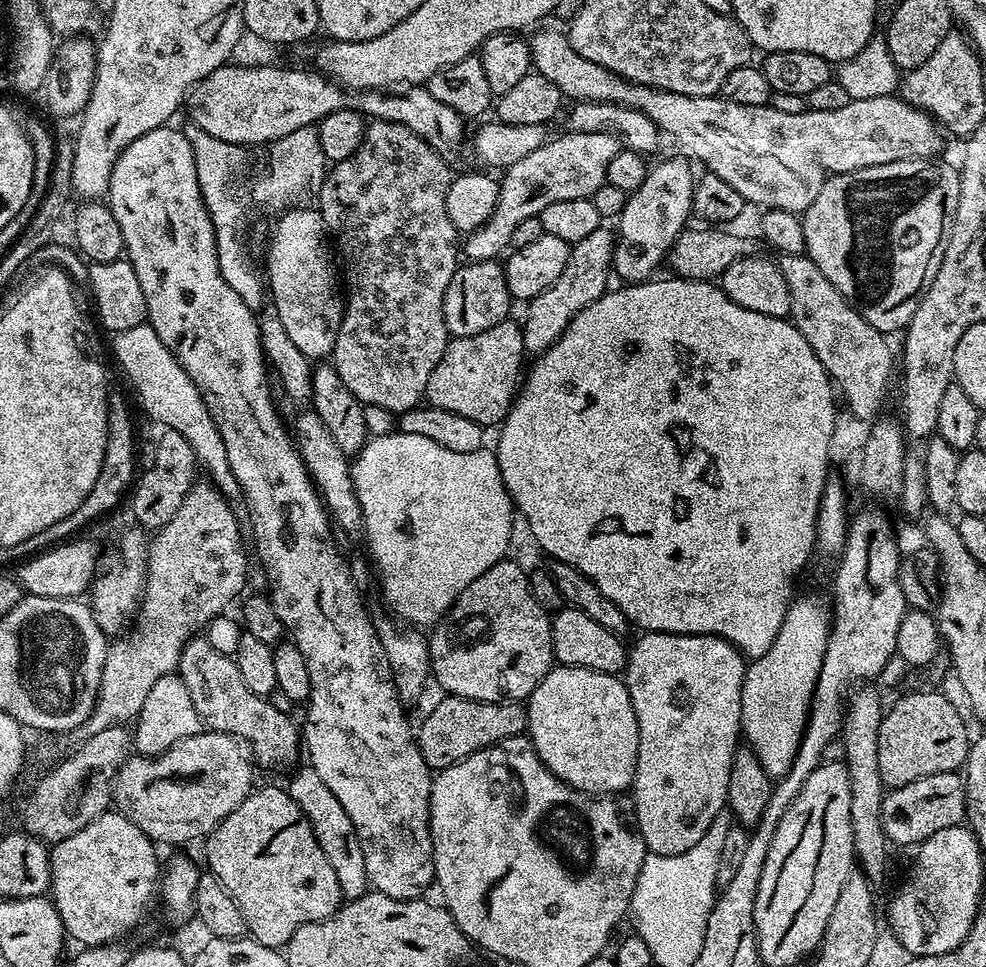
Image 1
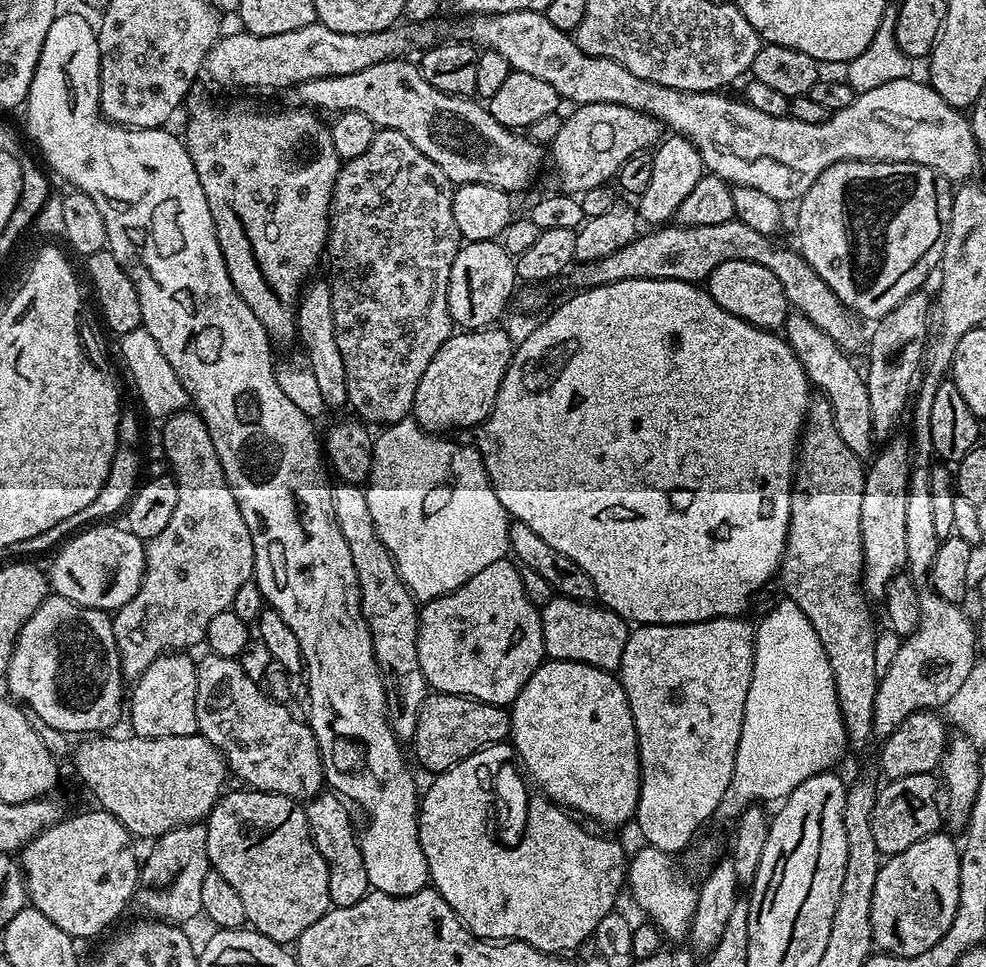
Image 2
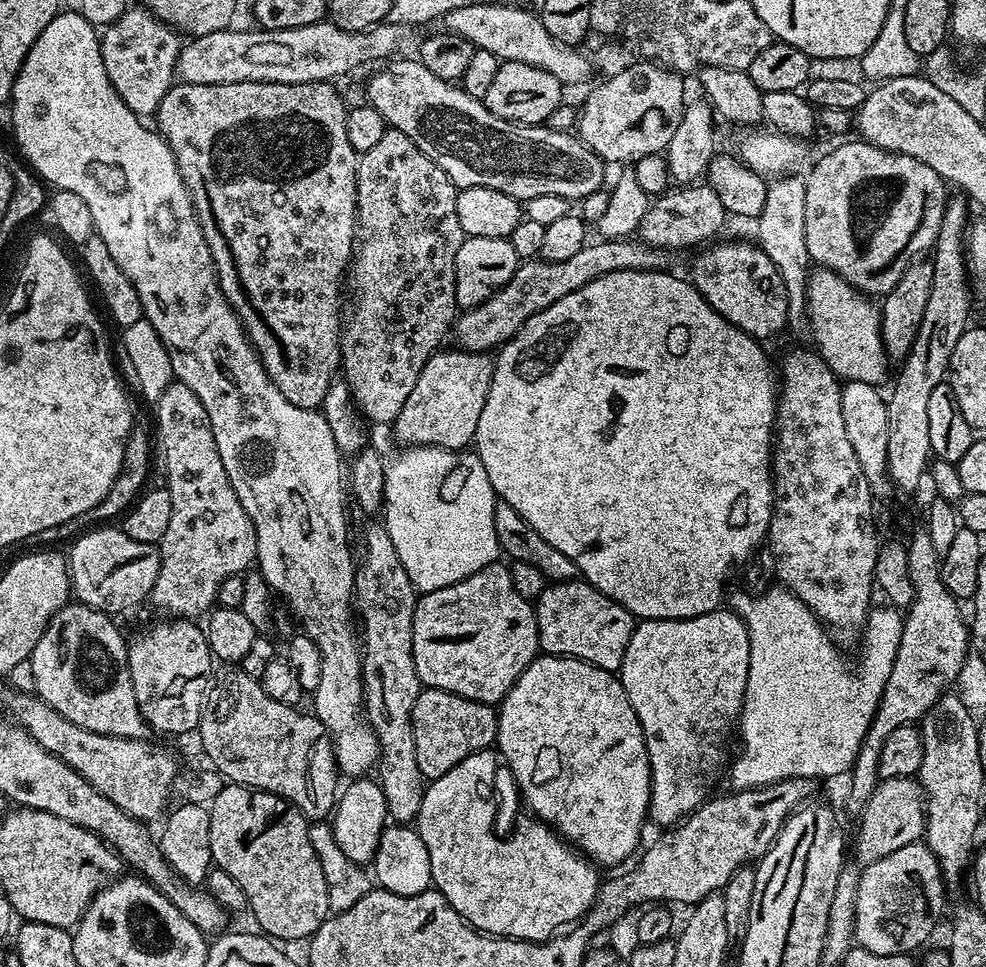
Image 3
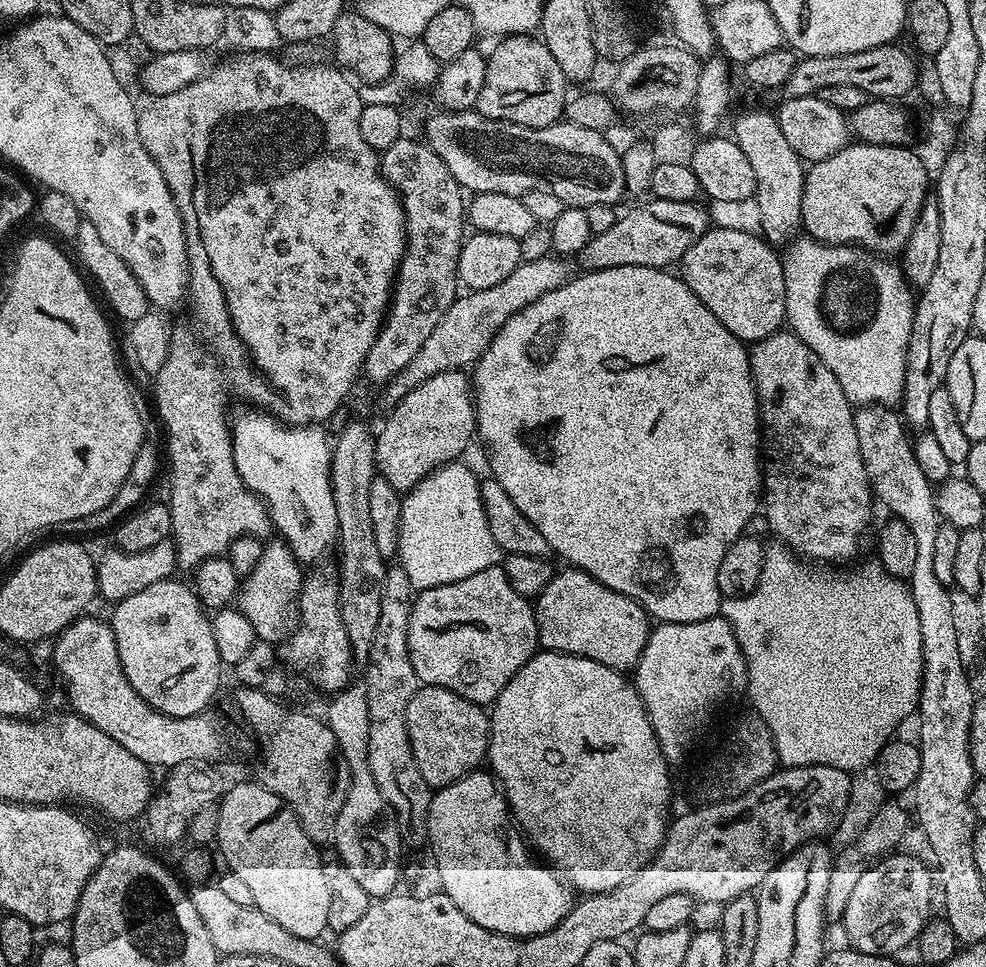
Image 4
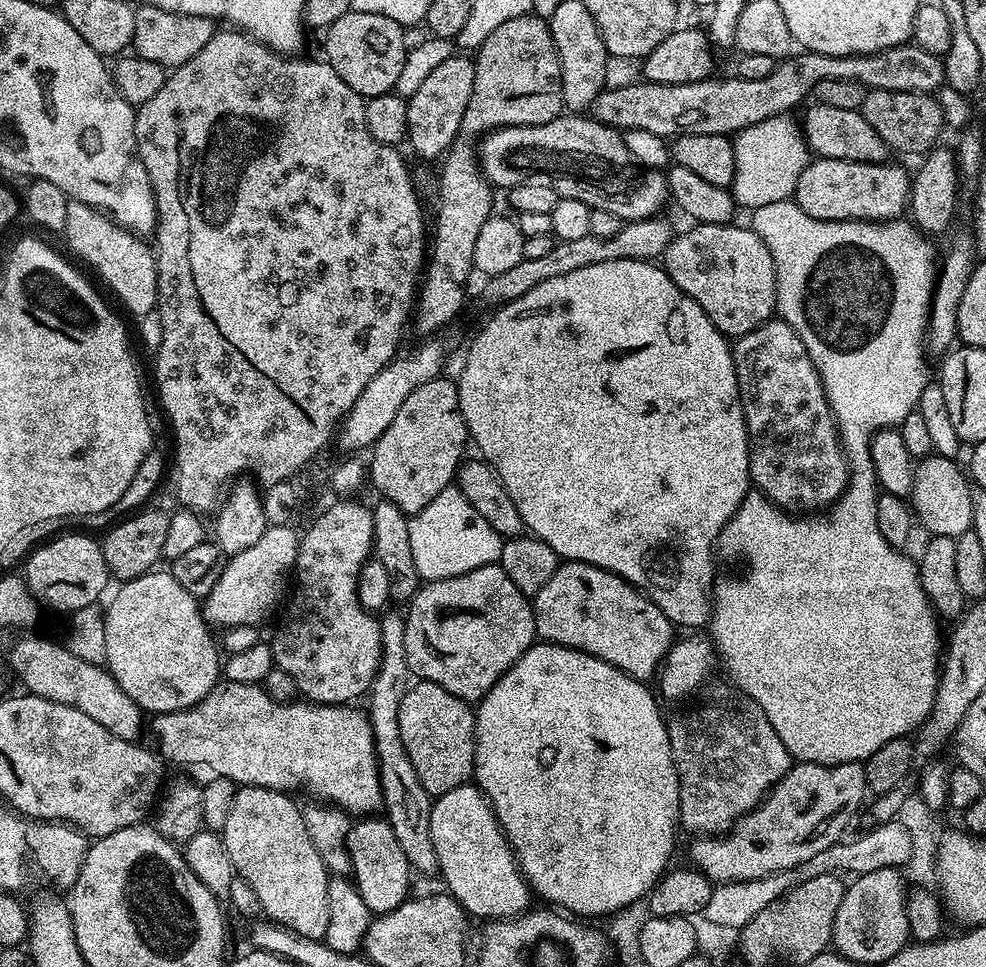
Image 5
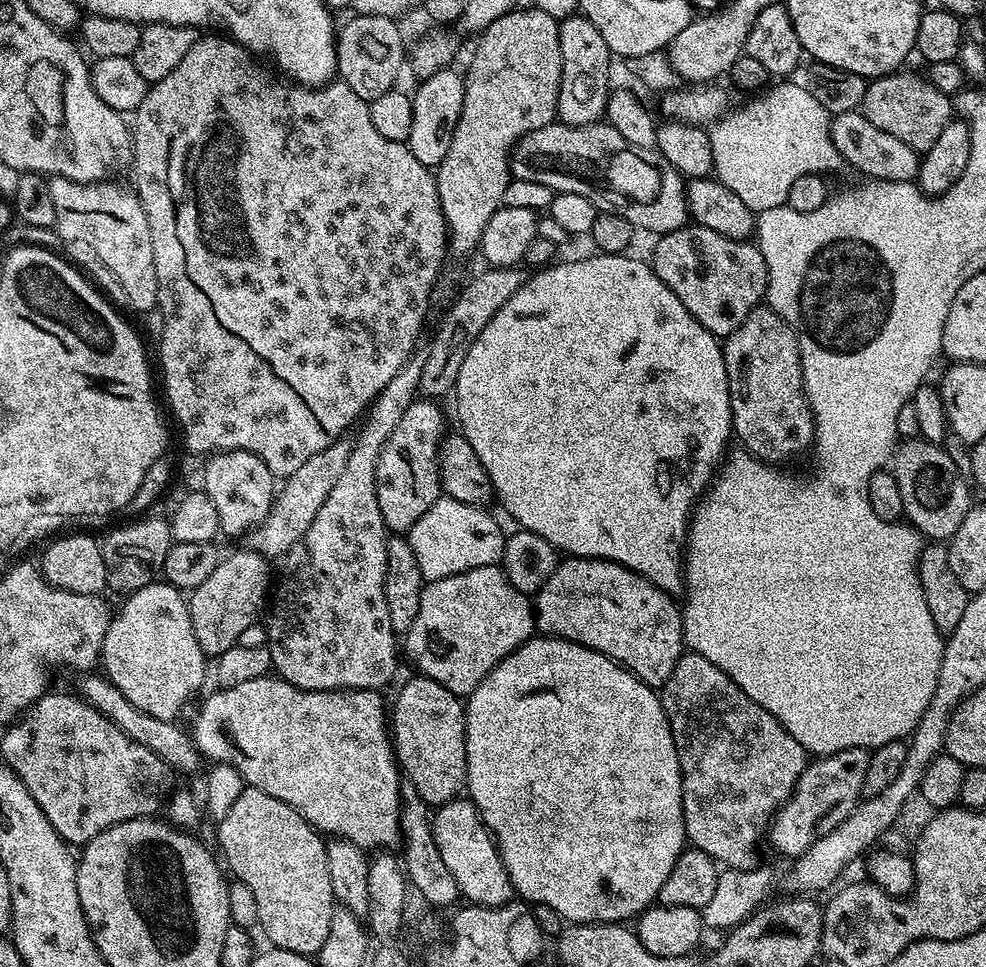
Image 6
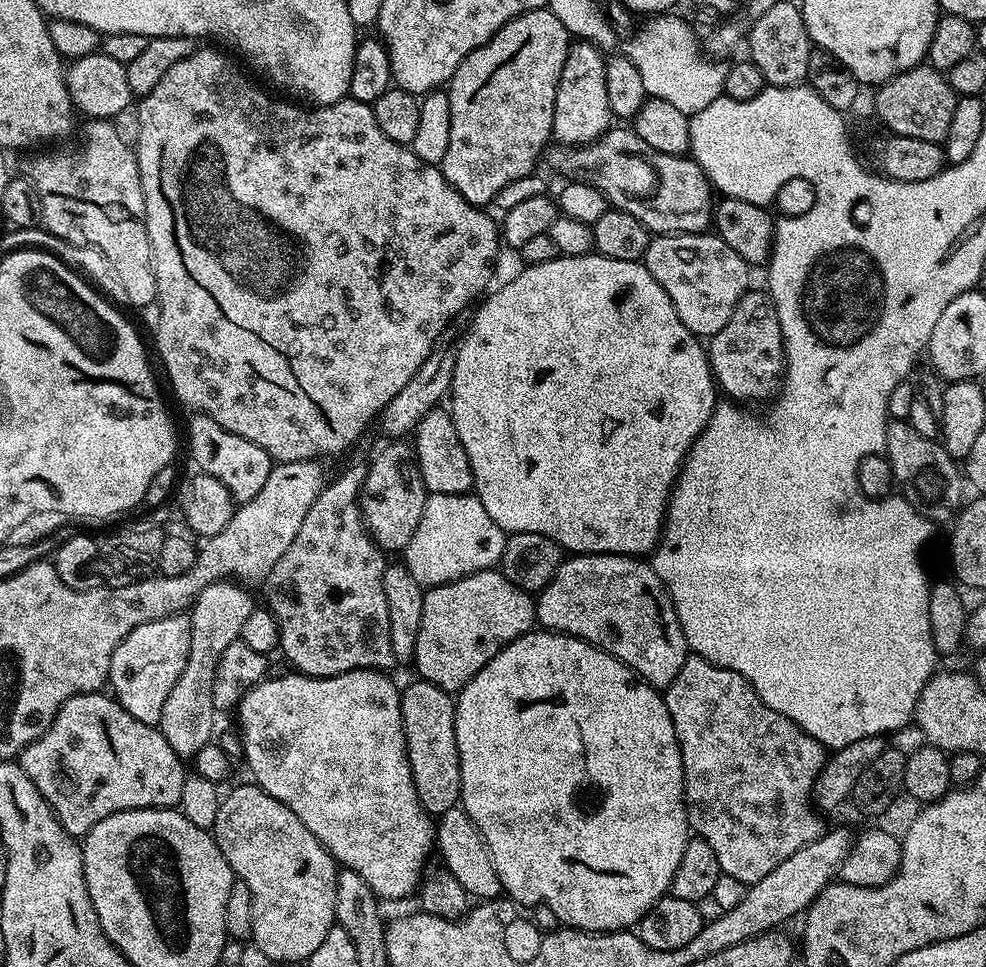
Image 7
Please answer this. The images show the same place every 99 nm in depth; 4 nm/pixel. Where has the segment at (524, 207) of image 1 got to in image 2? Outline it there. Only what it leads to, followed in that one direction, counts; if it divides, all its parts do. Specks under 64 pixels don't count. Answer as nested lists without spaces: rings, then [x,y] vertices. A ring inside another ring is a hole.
[[[598,102],[581,104],[571,110],[569,116],[563,117],[562,130],[558,130],[558,138],[554,138],[550,146],[550,160],[556,163],[561,193],[579,194],[615,181],[620,168],[630,157],[647,153],[661,143],[660,121],[630,106]]]

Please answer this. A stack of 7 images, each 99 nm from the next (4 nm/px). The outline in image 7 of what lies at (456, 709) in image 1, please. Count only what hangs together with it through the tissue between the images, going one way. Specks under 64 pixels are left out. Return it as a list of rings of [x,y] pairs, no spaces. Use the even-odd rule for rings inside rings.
[[[413,679],[413,684],[403,685],[400,694],[402,726],[408,743],[408,761],[418,790],[420,805],[433,817],[460,804],[462,770],[458,758],[458,742],[454,734],[456,705],[453,697],[429,680]]]

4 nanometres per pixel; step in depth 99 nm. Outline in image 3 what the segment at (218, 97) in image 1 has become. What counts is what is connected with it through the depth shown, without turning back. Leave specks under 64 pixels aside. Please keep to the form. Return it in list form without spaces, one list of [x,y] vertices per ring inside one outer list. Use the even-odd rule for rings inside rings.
[[[393,59],[385,63],[381,72],[376,72],[368,80],[367,103],[378,114],[382,114],[388,128],[398,130],[430,158],[450,178],[457,189],[470,186],[486,186],[490,190],[502,190],[521,202],[538,198],[538,194],[558,194],[570,202],[578,202],[586,194],[601,191],[604,185],[605,161],[594,150],[581,142],[579,135],[572,132],[555,132],[547,126],[534,124],[514,124],[510,120],[498,118],[484,104],[464,92],[463,87],[430,74],[419,59]]]

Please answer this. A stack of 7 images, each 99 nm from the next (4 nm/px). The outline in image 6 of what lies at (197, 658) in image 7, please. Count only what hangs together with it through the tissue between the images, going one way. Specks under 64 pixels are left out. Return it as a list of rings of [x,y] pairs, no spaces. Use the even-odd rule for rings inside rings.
[[[242,548],[230,556],[225,555],[217,569],[202,582],[201,586],[194,588],[188,596],[188,609],[190,610],[191,626],[194,629],[194,636],[198,639],[198,644],[202,648],[205,657],[215,658],[221,656],[226,650],[236,643],[239,643],[240,636],[247,626],[254,624],[258,619],[258,614],[263,606],[268,602],[266,594],[270,592],[272,577],[270,578],[269,561],[249,548]]]

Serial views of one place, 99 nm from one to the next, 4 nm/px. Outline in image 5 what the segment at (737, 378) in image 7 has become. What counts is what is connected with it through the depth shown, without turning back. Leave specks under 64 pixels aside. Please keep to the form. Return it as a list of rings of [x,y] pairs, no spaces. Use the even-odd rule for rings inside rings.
[[[782,319],[767,320],[735,341],[732,361],[748,427],[748,474],[755,491],[763,492],[772,503],[793,514],[816,514],[831,508],[848,487],[848,459],[840,445],[840,432],[832,417],[822,378],[814,362],[810,362],[800,335]]]

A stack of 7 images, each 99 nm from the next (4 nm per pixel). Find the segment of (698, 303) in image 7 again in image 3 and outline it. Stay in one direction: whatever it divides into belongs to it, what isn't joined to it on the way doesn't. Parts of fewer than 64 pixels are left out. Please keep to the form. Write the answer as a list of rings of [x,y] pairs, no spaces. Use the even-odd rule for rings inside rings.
[[[730,242],[705,247],[692,264],[690,282],[710,302],[722,318],[738,326],[747,336],[765,338],[785,331],[787,318],[787,290],[770,258],[752,242]]]

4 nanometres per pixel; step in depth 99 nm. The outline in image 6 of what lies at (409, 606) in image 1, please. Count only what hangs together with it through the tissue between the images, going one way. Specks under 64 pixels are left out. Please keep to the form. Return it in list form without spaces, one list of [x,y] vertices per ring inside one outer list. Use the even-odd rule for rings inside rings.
[[[441,498],[418,518],[410,533],[414,558],[418,558],[418,570],[422,570],[425,581],[441,580],[466,570],[474,570],[478,566],[487,564],[499,565],[504,554],[504,541],[506,532],[500,529],[500,524],[484,508],[475,508],[466,502]]]

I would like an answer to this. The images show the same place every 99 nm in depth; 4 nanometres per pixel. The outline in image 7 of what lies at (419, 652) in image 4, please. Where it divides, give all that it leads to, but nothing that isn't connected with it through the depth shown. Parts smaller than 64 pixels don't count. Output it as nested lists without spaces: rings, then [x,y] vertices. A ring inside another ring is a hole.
[[[485,570],[429,587],[422,602],[422,626],[414,665],[419,679],[429,680],[449,694],[461,688],[510,642],[533,631],[536,602],[499,570]]]

